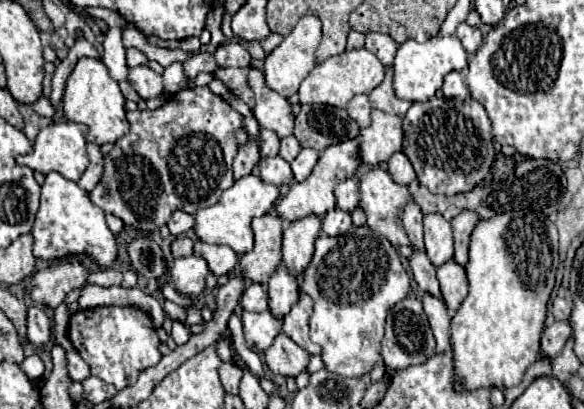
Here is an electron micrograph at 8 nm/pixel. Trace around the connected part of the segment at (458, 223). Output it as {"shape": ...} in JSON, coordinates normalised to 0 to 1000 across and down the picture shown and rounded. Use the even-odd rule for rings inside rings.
{"shape":[[[796,513],[772,538],[776,577],[779,577],[779,636],[789,650],[796,650],[803,636],[803,621],[800,621],[803,616],[803,582],[807,582],[807,567],[820,538],[824,538],[820,523],[813,523],[810,513]]]}

